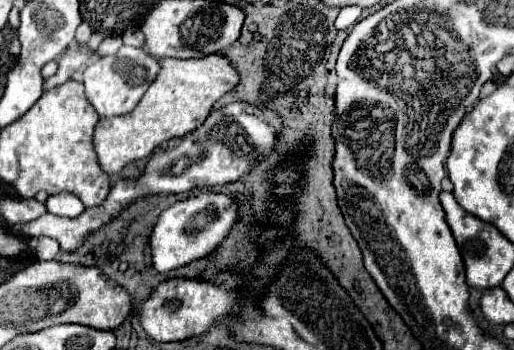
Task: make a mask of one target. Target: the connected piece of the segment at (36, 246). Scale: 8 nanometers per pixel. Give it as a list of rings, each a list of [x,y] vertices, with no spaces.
[[[32,237],[28,239],[28,247],[36,253],[38,259],[54,259],[58,253],[58,241],[50,237]]]

